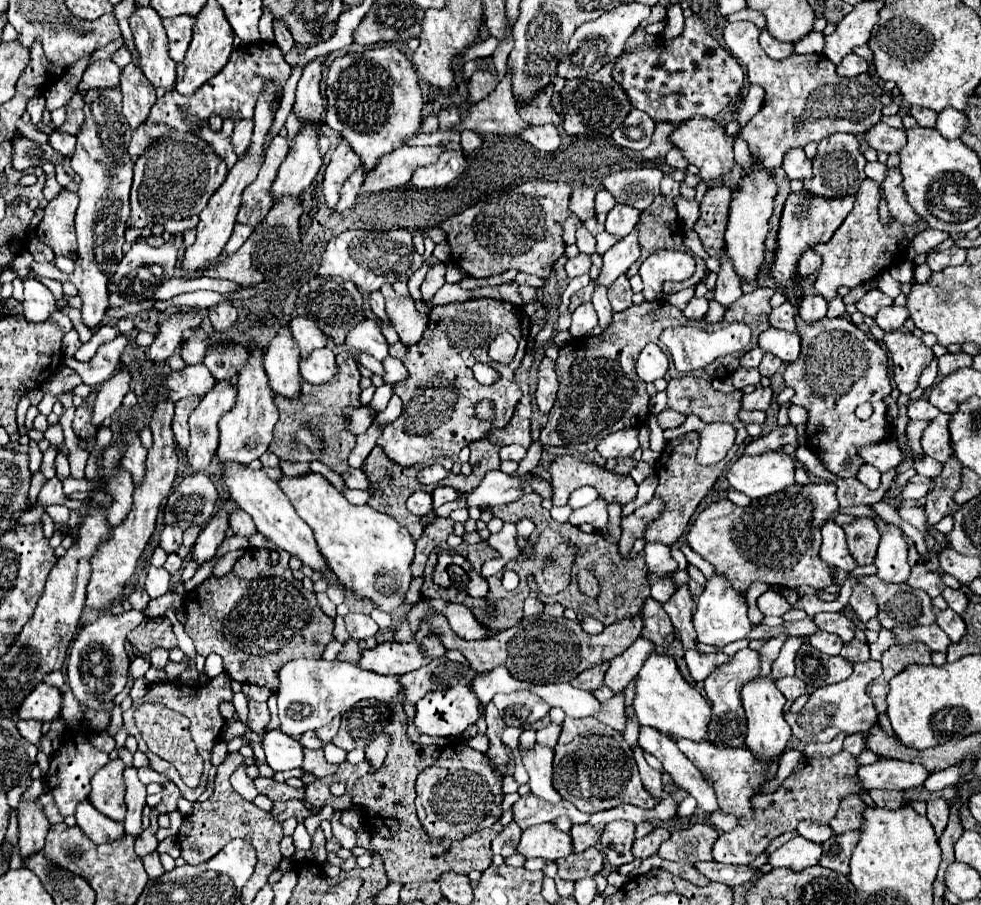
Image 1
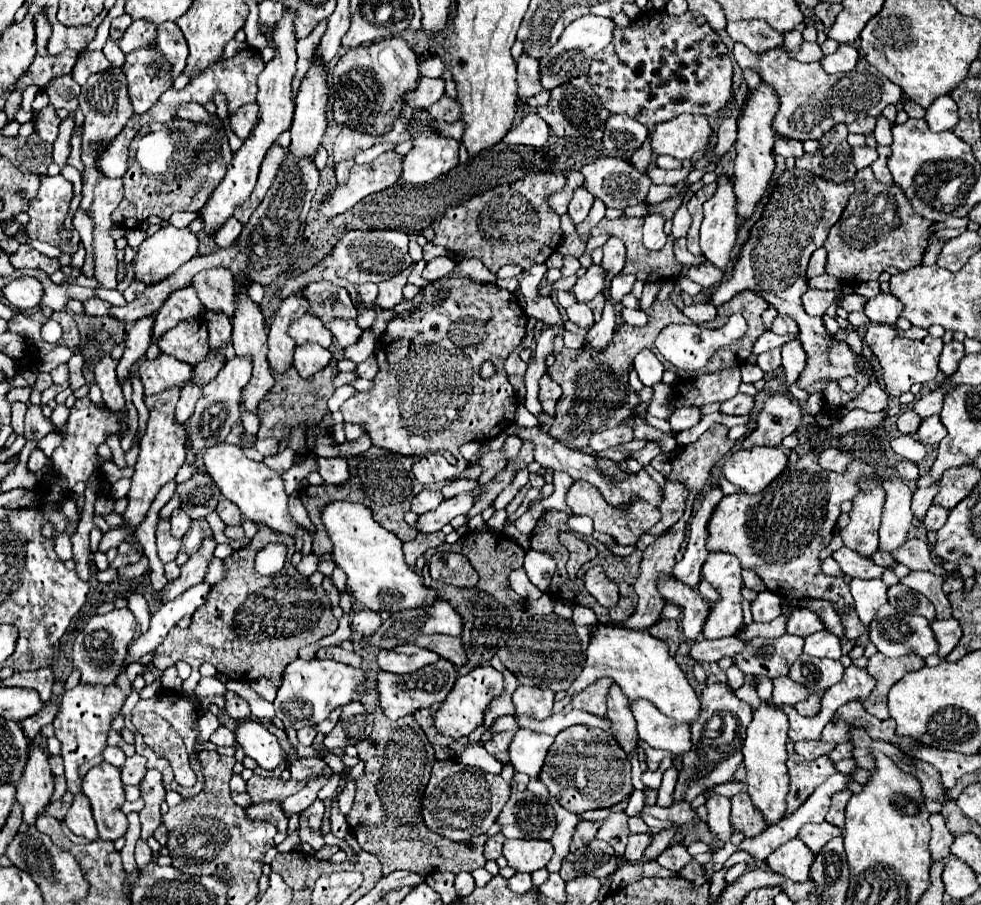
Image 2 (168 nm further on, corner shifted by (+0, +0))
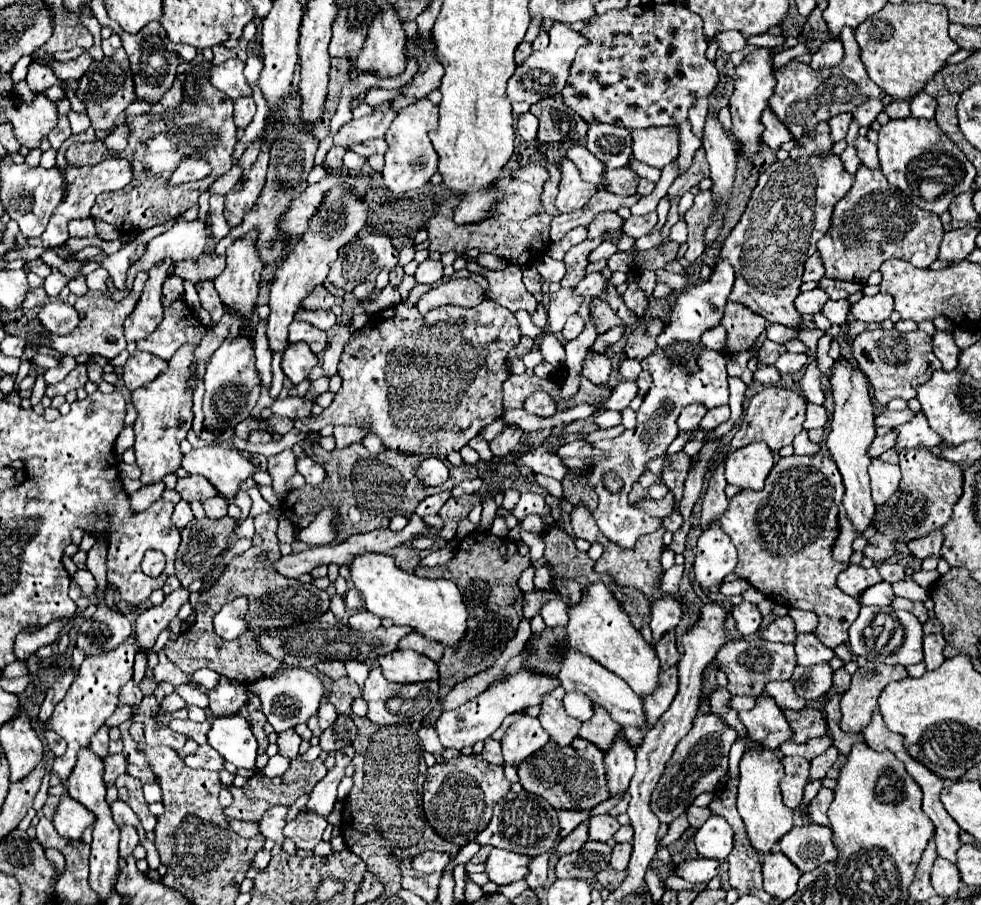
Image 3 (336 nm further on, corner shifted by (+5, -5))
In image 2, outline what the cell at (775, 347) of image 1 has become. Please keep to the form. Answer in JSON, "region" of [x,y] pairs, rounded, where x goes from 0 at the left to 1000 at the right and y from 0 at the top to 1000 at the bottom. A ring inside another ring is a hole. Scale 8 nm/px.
{"region":[[[815,375],[797,381],[797,406],[801,410],[801,425],[807,425],[822,406],[822,388]]]}

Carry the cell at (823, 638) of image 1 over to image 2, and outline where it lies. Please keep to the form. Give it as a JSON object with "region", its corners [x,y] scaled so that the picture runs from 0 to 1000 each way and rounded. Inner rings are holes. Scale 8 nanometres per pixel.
{"region":[[[838,695],[832,697],[828,702],[822,704],[822,713],[820,713],[820,722],[828,724],[828,726],[846,726],[846,728],[856,728],[858,719],[856,719],[856,706]]]}

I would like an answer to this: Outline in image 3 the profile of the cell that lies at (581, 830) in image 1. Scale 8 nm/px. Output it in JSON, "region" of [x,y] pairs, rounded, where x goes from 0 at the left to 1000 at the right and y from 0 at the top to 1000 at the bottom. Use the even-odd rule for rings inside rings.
{"region":[[[590,910],[580,924],[576,924],[576,928],[570,928],[568,944],[576,946],[576,944],[582,944],[582,941],[594,937],[594,933],[600,928],[598,919],[600,919],[600,915],[596,915],[596,910]]]}

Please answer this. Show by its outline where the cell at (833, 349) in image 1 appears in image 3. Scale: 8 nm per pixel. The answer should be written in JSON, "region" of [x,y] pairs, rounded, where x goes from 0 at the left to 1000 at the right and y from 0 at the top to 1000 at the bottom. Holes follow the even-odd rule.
{"region":[[[851,170],[843,175],[837,172],[817,172],[814,177],[802,175],[798,179],[786,181],[774,194],[774,201],[753,248],[745,254],[745,259],[735,272],[735,285],[749,296],[749,314],[743,325],[743,331],[759,336],[768,345],[776,347],[782,356],[794,356],[798,360],[808,362],[810,367],[821,362],[817,347],[810,340],[810,329],[817,325],[814,316],[819,292],[825,283],[831,281],[831,270],[841,261],[841,256],[847,250],[847,236],[851,225],[861,217],[867,203],[870,194],[859,186],[855,172]]]}

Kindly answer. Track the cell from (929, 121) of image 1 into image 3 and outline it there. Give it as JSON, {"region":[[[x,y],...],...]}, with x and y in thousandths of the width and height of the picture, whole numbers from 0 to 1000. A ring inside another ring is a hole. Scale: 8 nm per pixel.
{"region":[[[910,110],[910,113],[906,113],[902,124],[906,126],[906,130],[925,130],[929,126],[925,110]]]}

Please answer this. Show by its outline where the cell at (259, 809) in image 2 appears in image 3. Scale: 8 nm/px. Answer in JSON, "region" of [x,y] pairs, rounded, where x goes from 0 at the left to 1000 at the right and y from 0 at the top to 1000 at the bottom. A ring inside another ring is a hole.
{"region":[[[233,906],[233,913],[248,926],[256,926],[264,922],[264,910],[258,908],[250,908],[250,906]]]}

